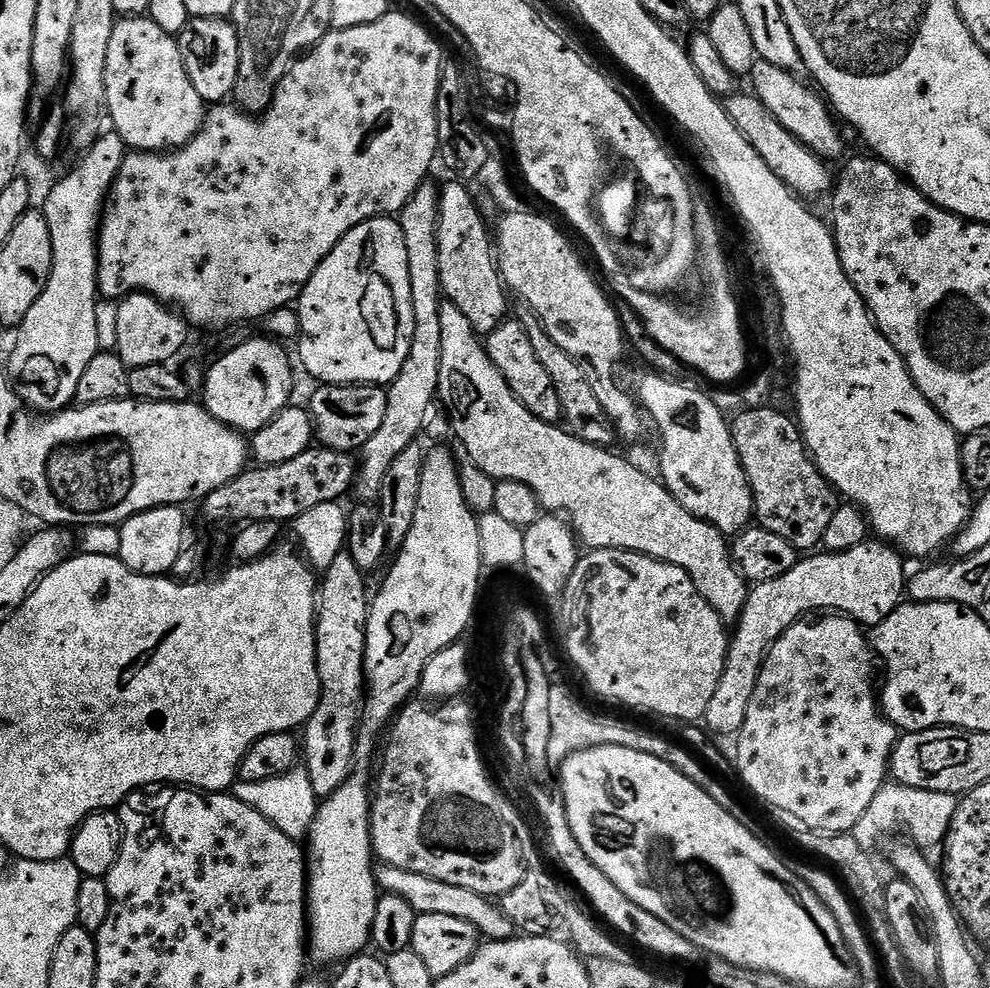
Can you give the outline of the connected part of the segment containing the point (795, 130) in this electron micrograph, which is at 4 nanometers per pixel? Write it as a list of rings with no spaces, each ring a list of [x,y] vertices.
[[[757,59],[752,67],[750,79],[752,79],[751,91],[760,99],[762,106],[766,106],[766,110],[770,110],[770,114],[774,114],[774,118],[778,118],[778,122],[782,122],[782,126],[786,126],[786,130],[790,130],[790,134],[794,134],[794,138],[801,140],[815,156],[825,162],[833,162],[832,160],[838,159],[843,154],[844,140],[836,129],[837,121],[829,105],[819,95],[816,97],[800,81],[799,75],[782,70],[778,66],[770,66],[770,62],[765,60]]]

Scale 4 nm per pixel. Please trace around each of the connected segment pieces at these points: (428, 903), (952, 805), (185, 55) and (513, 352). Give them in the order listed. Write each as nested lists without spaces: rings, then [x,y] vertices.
[[[381,867],[376,874],[377,885],[385,893],[402,898],[402,902],[410,902],[420,916],[426,914],[446,914],[446,918],[462,918],[462,922],[470,922],[472,931],[479,932],[485,941],[511,940],[517,935],[512,920],[489,897],[474,894],[474,890],[466,890],[462,886],[450,886],[450,882],[438,882],[438,878],[426,878],[426,874],[414,874],[410,870]]]
[[[888,782],[882,790],[878,790],[878,794],[874,794],[874,802],[866,806],[866,814],[858,818],[850,835],[857,840],[861,850],[869,854],[875,853],[875,848],[895,832],[905,832],[908,835],[905,837],[921,850],[939,849],[948,836],[957,803],[957,797],[950,794]]]
[[[201,16],[189,19],[187,26],[179,34],[178,43],[186,74],[194,90],[198,90],[198,94],[204,99],[205,105],[215,106],[227,101],[236,91],[240,73],[240,39],[231,19]]]
[[[505,319],[503,324],[499,324],[493,332],[488,333],[486,347],[489,358],[506,378],[510,390],[516,395],[516,401],[526,406],[526,410],[530,410],[534,418],[547,424],[559,425],[562,417],[558,390],[554,390],[554,382],[550,382],[550,374],[546,374],[542,362],[538,362],[538,354],[534,354],[534,346],[530,346],[530,338],[519,319]]]

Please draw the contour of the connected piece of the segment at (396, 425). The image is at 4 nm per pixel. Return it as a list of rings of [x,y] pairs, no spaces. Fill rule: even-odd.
[[[425,182],[398,213],[402,234],[406,238],[406,254],[410,266],[414,338],[410,338],[410,354],[406,354],[406,362],[402,362],[402,370],[398,370],[398,378],[394,378],[391,384],[387,385],[386,418],[382,418],[382,426],[378,426],[370,442],[366,442],[362,449],[364,461],[362,459],[359,461],[354,485],[354,496],[357,496],[355,499],[360,502],[379,501],[382,484],[386,474],[394,466],[394,458],[398,458],[398,454],[402,454],[406,446],[417,443],[416,435],[423,430],[424,419],[427,418],[432,403],[437,403],[438,400],[442,366],[442,318],[440,317],[442,293],[436,241],[439,209],[440,188],[432,185],[432,182]]]

